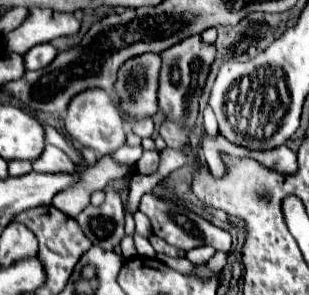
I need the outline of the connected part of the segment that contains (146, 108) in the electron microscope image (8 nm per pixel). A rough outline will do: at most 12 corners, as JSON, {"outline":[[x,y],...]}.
{"outline":[[159,53],[121,65],[115,89],[125,113],[157,113]]}

